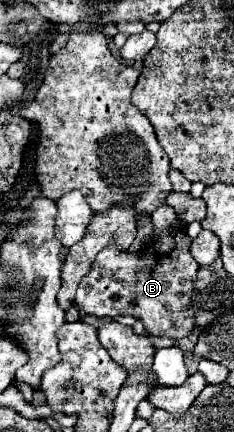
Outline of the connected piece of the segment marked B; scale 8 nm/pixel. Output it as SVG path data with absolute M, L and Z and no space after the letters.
M179 218L171 222L161 234L147 246L147 250L119 250L111 240L95 258L93 268L81 280L73 304L81 314L91 316L117 316L127 314L143 322L151 336L163 336L181 340L189 336L195 326L193 294L197 284L199 264L191 250L191 238L187 236L187 224Z

